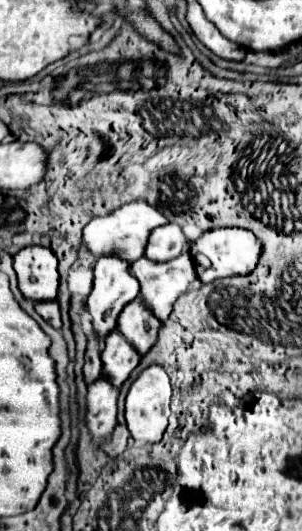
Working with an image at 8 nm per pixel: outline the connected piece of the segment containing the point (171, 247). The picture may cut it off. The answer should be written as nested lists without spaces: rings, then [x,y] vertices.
[[[163,224],[149,234],[145,258],[153,262],[165,262],[177,258],[187,246],[187,238],[177,224]]]

